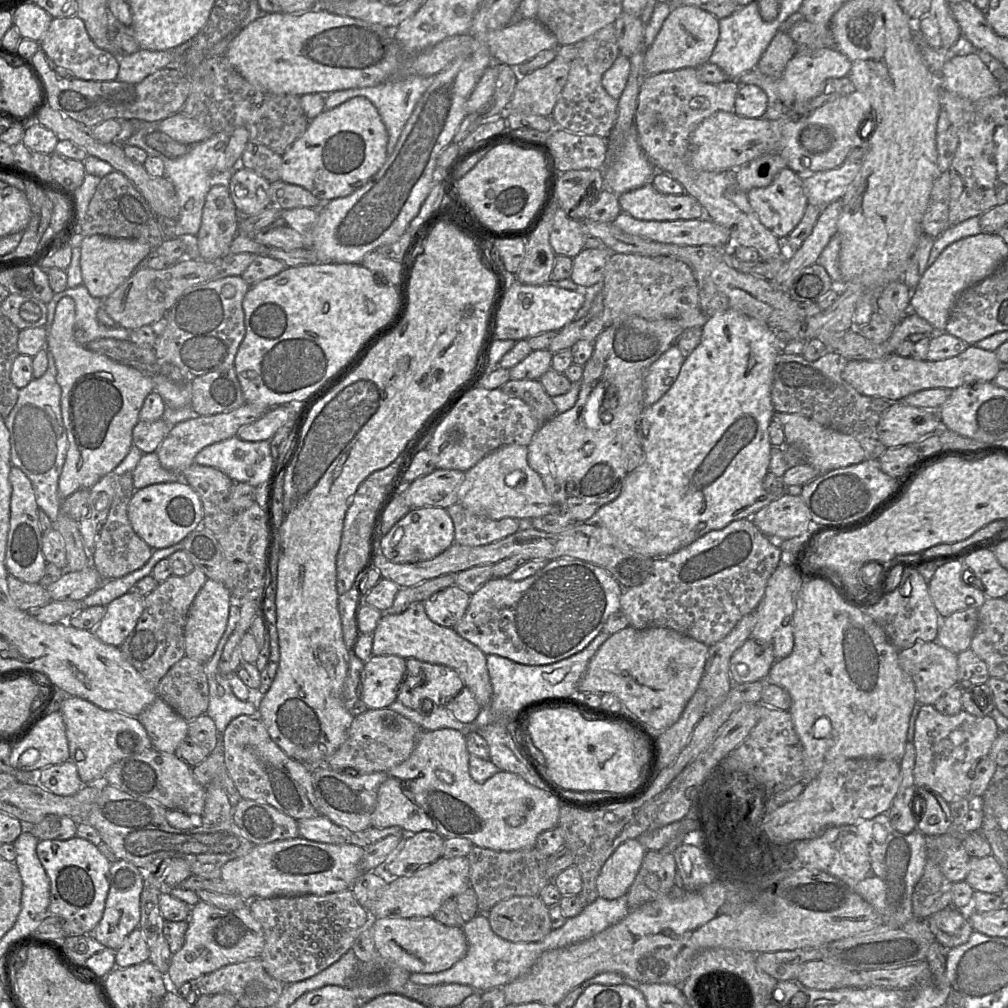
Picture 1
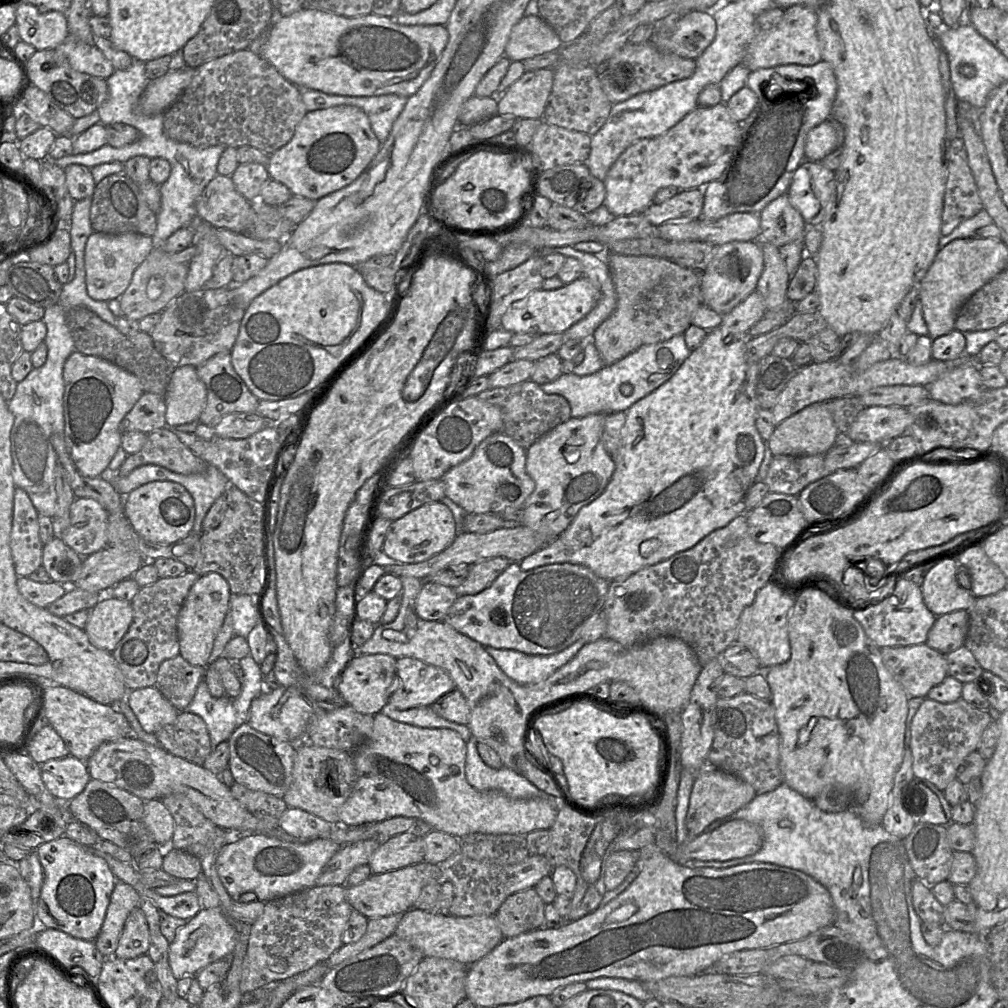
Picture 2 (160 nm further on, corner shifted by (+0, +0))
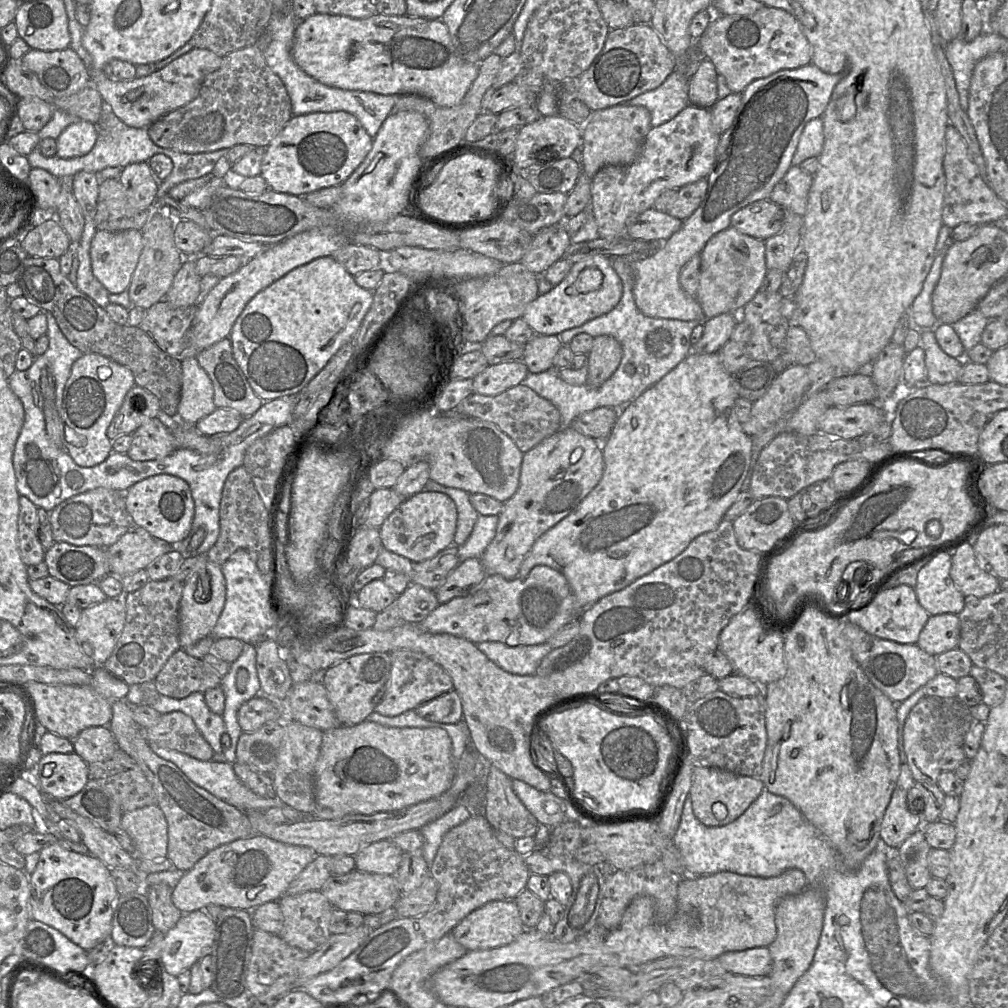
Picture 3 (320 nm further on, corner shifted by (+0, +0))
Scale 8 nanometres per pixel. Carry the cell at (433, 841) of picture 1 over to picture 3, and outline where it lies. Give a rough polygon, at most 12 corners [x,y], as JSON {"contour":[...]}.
{"contour":[[391,840],[363,847],[356,869],[394,875],[403,851]]}

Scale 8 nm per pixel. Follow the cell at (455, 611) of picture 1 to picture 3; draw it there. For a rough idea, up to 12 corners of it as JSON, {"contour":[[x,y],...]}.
{"contour":[[411,583],[395,600],[420,624],[439,606],[434,590]]}

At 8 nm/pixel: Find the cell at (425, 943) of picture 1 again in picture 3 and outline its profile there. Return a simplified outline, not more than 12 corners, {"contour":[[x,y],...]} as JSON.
{"contour":[[514,900],[472,911],[450,932],[467,951],[527,930]]}

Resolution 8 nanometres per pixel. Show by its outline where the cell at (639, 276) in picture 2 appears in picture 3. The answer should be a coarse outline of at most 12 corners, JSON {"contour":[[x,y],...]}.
{"contour":[[595,337],[587,354],[586,384],[601,386],[616,371],[622,347]]}

